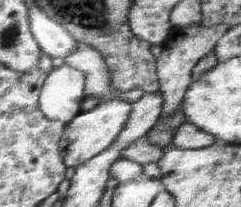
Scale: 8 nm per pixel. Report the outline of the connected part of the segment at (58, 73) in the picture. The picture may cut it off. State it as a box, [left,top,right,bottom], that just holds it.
[38,63,85,123]

